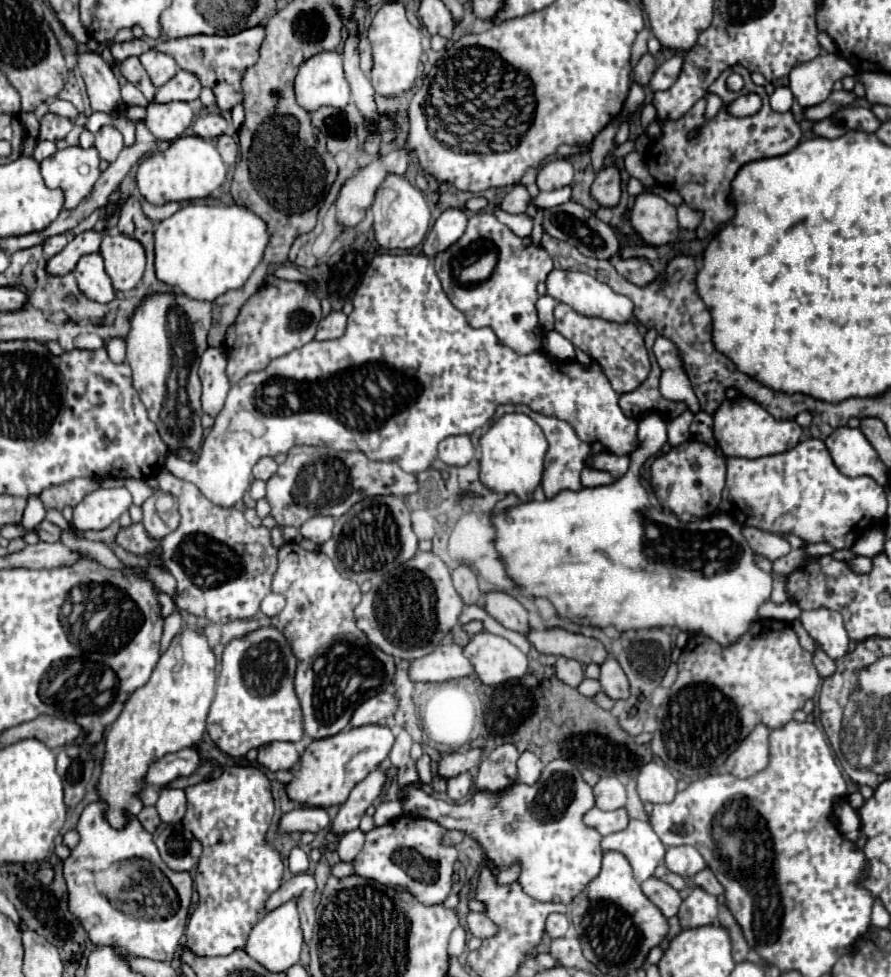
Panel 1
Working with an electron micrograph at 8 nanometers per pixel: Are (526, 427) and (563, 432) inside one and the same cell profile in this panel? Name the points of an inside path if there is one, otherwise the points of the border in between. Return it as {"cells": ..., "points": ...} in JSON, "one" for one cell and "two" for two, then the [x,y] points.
{"cells":"two","points":[[489,425],[498,421],[503,415],[515,412],[528,415],[535,423],[541,426],[547,438],[549,450],[545,459],[543,480],[540,485]]}

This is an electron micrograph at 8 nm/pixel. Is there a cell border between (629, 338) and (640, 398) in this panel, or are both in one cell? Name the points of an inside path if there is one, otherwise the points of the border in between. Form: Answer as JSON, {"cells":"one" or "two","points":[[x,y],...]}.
{"cells":"two","points":[[618,395],[634,391],[649,376],[652,365],[650,364],[650,356],[648,356],[648,349],[645,347],[644,344],[644,336]]}

